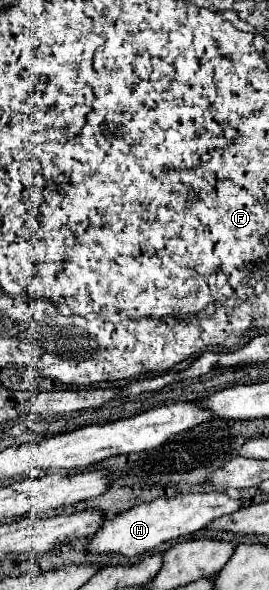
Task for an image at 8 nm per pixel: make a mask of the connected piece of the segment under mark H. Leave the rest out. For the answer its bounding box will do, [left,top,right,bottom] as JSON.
[89,493,243,557]

